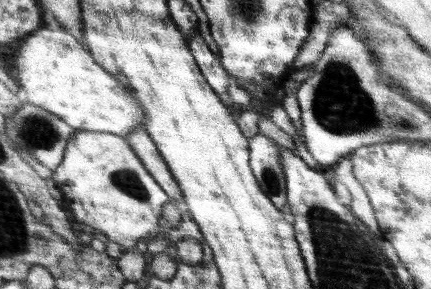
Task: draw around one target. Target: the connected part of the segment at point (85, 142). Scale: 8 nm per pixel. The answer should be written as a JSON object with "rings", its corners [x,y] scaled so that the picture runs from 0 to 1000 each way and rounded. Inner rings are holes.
{"rings":[[[179,450],[160,484],[142,571],[121,595],[121,619],[144,661],[144,713],[167,730],[169,761],[209,779],[241,803],[253,834],[276,841],[283,855],[311,858],[325,824],[385,824],[390,785],[376,765],[376,713],[390,696],[392,671],[371,654],[374,637],[339,588],[299,484],[278,467],[241,457]]]}

